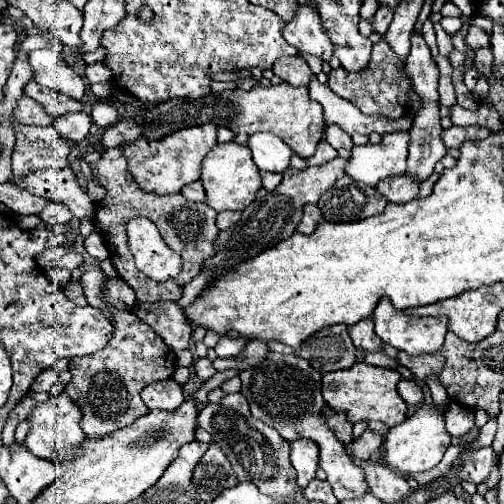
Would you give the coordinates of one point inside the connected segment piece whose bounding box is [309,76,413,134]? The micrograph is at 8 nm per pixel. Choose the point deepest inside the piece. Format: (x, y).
(337, 111)

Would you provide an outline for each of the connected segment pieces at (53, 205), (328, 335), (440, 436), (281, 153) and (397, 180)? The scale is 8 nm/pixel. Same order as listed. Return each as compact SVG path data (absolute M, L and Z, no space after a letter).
M53 200L43 208L43 212L39 216L41 216L41 220L45 224L51 224L51 226L55 226L55 224L67 224L73 218L67 206L63 206L59 202L53 202Z
M335 324L315 332L309 340L305 340L299 356L309 360L315 370L333 372L353 366L355 346L347 334L347 326Z
M421 406L413 416L409 416L403 424L389 428L381 444L381 462L389 468L395 468L401 474L417 474L427 472L437 466L451 442L449 432L445 430L443 412L437 406Z
M257 132L249 138L253 162L263 172L285 172L291 164L291 148L275 134Z
M403 174L403 176L393 176L393 178L387 178L387 180L381 180L377 184L377 192L383 198L387 198L389 202L403 204L403 202L409 202L409 200L417 198L419 184Z

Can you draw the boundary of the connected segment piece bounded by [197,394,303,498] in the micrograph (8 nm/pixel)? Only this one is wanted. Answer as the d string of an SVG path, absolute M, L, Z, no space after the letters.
M227 394L219 404L207 404L199 412L197 420L199 426L207 430L221 446L241 482L249 478L249 482L253 482L263 494L273 498L303 496L303 488L297 484L295 468L289 460L289 442L279 436L275 428L271 428L249 412L249 404L243 394Z

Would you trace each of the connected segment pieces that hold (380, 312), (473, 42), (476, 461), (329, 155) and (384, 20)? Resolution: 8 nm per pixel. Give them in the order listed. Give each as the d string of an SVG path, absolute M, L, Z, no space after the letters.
M381 298L375 312L373 312L373 322L375 322L375 334L385 342L391 344L397 350L405 350L407 354L433 354L443 346L445 334L447 334L447 318L417 318L417 316L407 316L405 312L397 310L391 300Z
M475 24L469 26L469 32L467 32L467 44L469 44L469 48L477 50L477 48L481 48L481 46L489 46L489 38L491 38L491 36L489 36L483 28L479 28L479 26L475 26Z
M491 446L479 448L475 452L467 452L463 456L463 466L461 466L461 472L457 474L457 480L459 482L471 480L475 484L481 484L491 474L495 458L497 458L497 454L493 452Z
M321 140L315 154L307 158L307 164L309 166L317 166L317 164L325 164L325 162L331 162L333 158L337 158L337 150L327 142L327 140Z
M379 8L379 10L369 18L369 24L373 26L373 32L377 32L379 36L385 36L391 20L393 20L393 10L391 10L391 8Z

